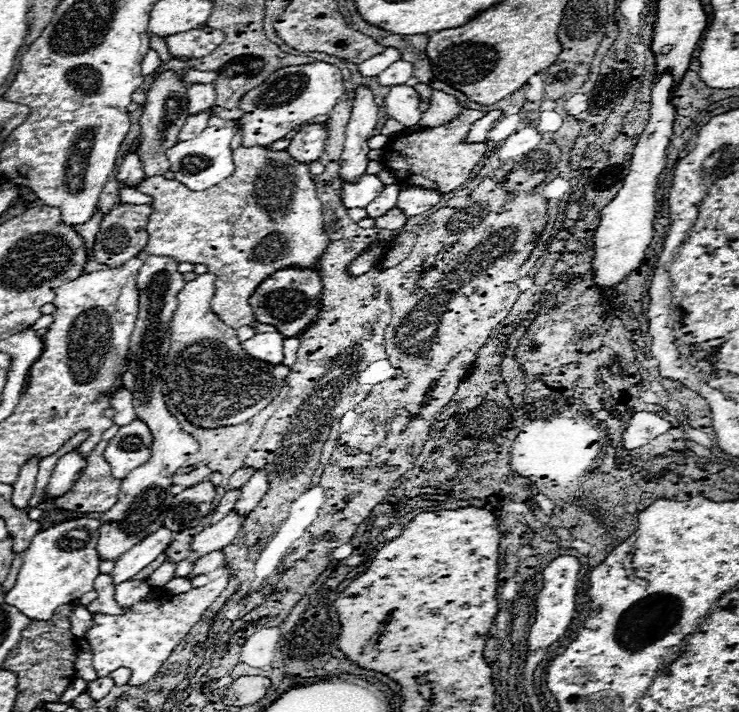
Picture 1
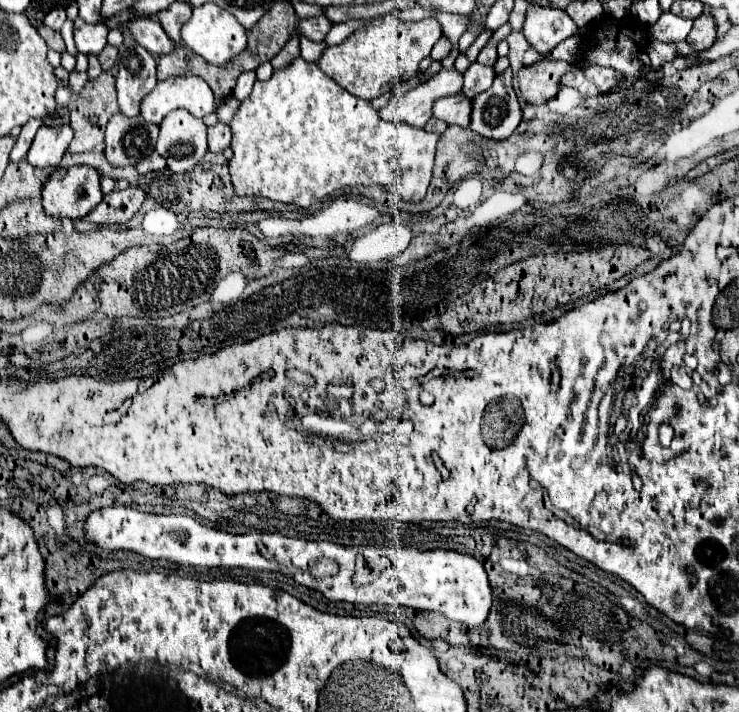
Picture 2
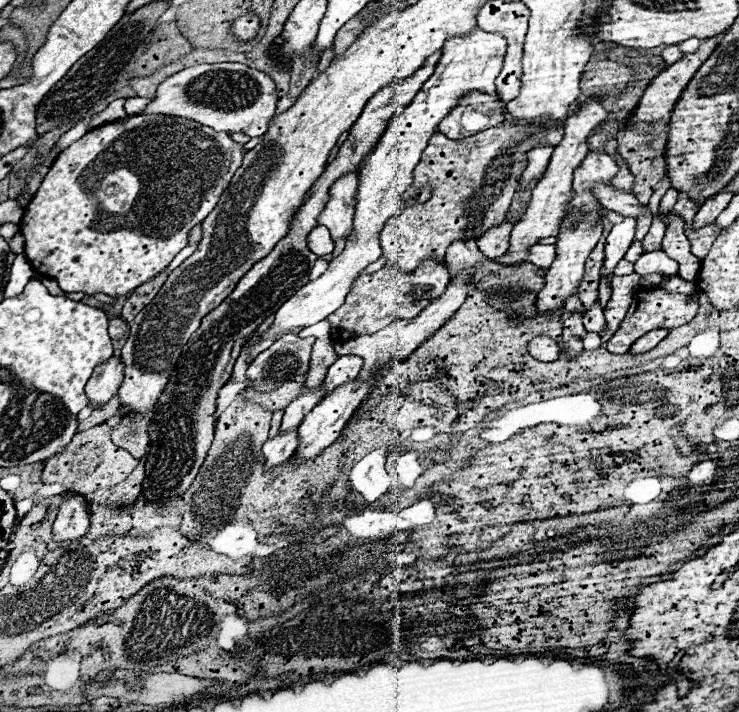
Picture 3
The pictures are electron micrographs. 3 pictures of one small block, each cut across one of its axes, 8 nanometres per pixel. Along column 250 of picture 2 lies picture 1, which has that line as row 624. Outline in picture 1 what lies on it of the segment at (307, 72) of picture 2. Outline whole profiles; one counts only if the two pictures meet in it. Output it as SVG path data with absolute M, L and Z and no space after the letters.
M230 566L224 568L222 576L214 582L192 588L184 594L168 594L164 592L156 600L148 600L152 586L146 580L128 580L120 586L116 586L116 604L122 608L128 608L120 616L110 614L92 614L92 628L86 632L86 638L92 648L92 662L94 670L100 678L108 676L116 668L130 668L130 686L140 686L150 682L160 666L166 662L166 658L172 654L172 650L182 642L182 638L192 630L192 626L202 618L206 608L220 596L220 592L228 586L228 580L232 576Z

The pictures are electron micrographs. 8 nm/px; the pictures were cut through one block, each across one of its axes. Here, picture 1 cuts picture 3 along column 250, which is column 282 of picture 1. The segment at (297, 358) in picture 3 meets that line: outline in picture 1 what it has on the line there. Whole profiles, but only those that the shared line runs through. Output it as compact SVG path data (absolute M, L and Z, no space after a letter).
M204 272L178 292L178 308L170 322L172 342L164 368L172 402L190 422L202 428L240 424L256 416L280 394L290 374L290 368L284 364L268 366L246 354L236 330L226 326L210 308L214 282L214 274Z

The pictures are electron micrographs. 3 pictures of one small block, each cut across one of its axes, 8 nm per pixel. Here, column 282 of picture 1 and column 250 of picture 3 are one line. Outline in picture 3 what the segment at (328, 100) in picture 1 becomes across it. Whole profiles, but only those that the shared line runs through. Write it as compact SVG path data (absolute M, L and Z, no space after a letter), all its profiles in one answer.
M238 62L196 64L166 78L158 86L156 98L146 106L142 114L170 114L190 118L214 130L244 132L254 138L268 130L268 122L276 116L276 104L276 84L268 74Z

